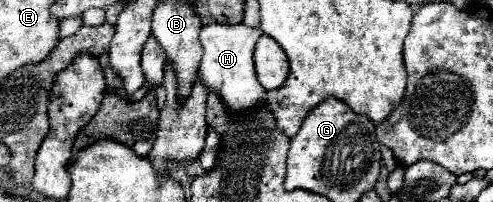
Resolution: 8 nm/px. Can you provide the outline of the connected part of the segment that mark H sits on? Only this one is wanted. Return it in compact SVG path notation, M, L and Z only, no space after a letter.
M208 24L200 30L200 44L204 48L204 56L200 62L198 78L208 88L208 92L214 92L226 112L230 114L242 114L250 112L254 108L260 108L266 102L266 90L260 86L254 70L254 46L258 38L262 36L262 30L250 28L246 24L236 26L224 26L224 24Z

